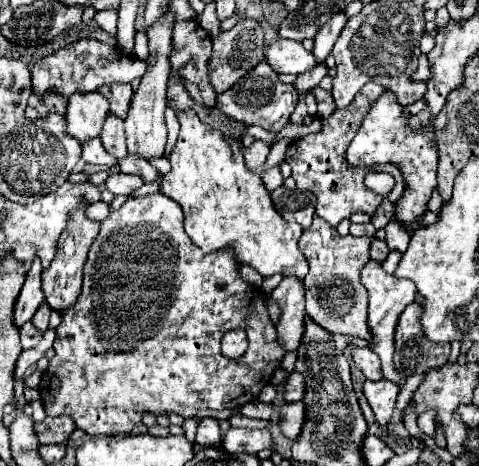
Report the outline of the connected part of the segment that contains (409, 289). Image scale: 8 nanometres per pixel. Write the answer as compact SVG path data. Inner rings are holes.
M370 260L362 268L362 280L364 280L364 286L368 288L368 294L370 294L370 304L368 304L368 328L370 328L370 334L372 334L372 338L368 340L370 348L382 360L384 378L388 378L392 382L402 382L404 376L398 374L394 370L394 364L392 364L392 356L394 356L394 330L396 330L398 318L404 312L404 308L416 300L416 286L410 280L398 280L398 278L386 274L382 270L382 264L374 262L374 260Z

